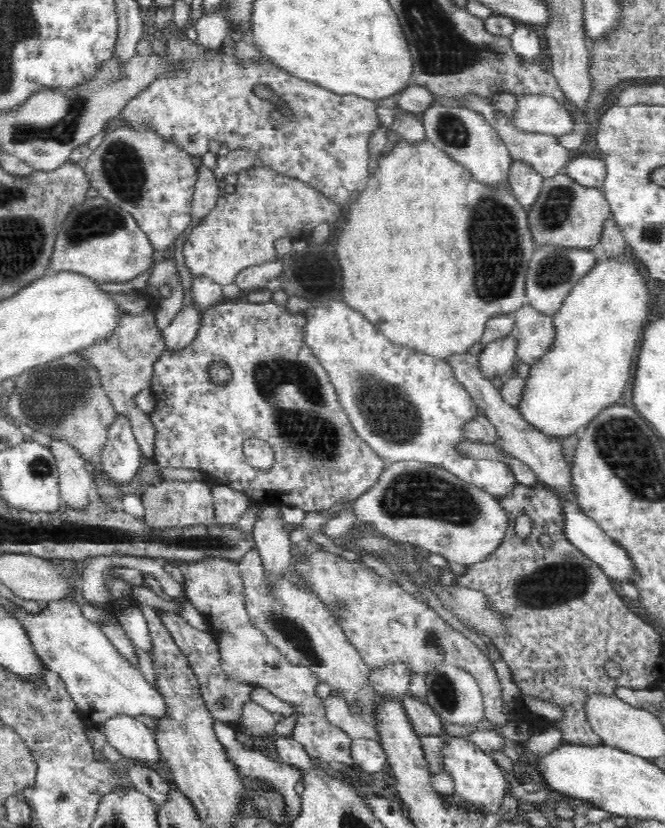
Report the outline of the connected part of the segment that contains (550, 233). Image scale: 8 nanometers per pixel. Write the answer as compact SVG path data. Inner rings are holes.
M565 166L556 176L544 178L543 187L535 205L527 210L528 226L534 238L535 246L555 244L564 248L595 248L603 233L604 221L610 215L610 205L598 188L588 188L566 176Z

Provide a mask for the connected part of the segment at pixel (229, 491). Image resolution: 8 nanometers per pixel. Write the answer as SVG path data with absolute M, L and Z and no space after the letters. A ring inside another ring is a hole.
M220 484L211 488L211 495L215 510L211 524L236 525L242 512L253 503L243 492Z

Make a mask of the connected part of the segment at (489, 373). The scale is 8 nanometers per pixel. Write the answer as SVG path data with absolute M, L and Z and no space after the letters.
M513 335L490 342L484 347L479 354L483 376L490 381L495 378L506 380L513 364L518 360L516 347L517 341Z

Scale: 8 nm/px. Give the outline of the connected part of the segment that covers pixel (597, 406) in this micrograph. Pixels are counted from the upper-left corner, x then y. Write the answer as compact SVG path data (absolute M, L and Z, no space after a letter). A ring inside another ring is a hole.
M630 255L623 259L608 257L603 261L598 258L590 272L575 284L560 310L553 315L555 342L536 365L530 365L530 376L526 379L522 400L514 406L533 430L544 434L545 438L561 438L562 442L562 438L572 434L579 436L596 415L619 402L626 380L630 378L632 356L638 346L639 334L644 332L642 322L648 318L648 298L644 275L640 274L636 261Z

